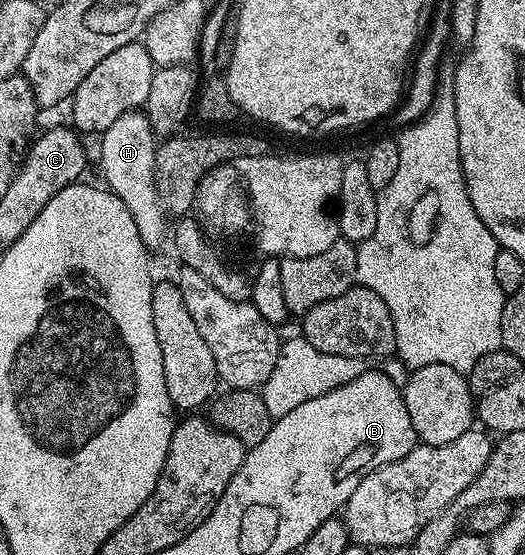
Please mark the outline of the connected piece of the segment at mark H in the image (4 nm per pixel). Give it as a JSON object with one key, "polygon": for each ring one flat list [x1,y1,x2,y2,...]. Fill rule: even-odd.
{"polygon":[[134,111,126,113,105,132,100,134,101,141,101,173,105,176,104,184,110,193,115,194,131,211,131,219,135,219,135,227,139,227,139,239,143,239,146,249,156,251,161,244,167,241,167,214,157,194,155,183,155,155,158,142,149,120,144,112]]}

